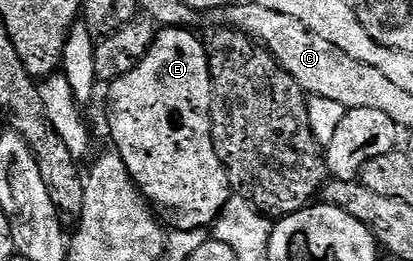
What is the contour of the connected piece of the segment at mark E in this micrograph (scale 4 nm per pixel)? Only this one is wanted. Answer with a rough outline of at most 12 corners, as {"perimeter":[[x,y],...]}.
{"perimeter":[[160,29],[110,83],[114,153],[171,230],[233,195],[204,39]]}

